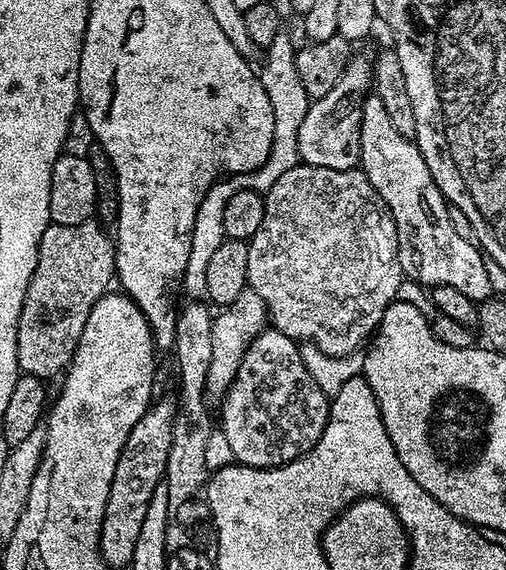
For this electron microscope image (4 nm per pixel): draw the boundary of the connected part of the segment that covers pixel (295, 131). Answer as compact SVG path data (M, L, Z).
M280 30L277 38L265 49L267 58L263 62L263 69L258 69L257 75L261 86L265 86L265 94L269 94L269 102L275 111L275 129L273 130L273 146L269 158L255 173L241 172L232 175L230 178L220 179L207 191L201 206L197 210L197 218L193 222L193 242L189 250L189 262L183 271L181 288L188 292L188 297L203 298L207 295L205 286L205 269L209 267L209 262L213 259L213 253L216 252L217 246L227 239L225 234L225 206L229 198L238 188L245 188L253 185L255 191L266 194L281 178L281 174L293 170L293 166L300 163L299 159L299 142L298 135L301 134L301 122L305 122L305 114L311 105L311 95L305 90L304 84L301 83L301 77L297 75L297 62L295 54L297 44L291 41L291 36L287 30Z

